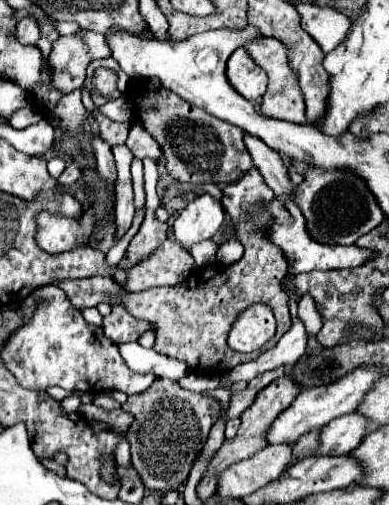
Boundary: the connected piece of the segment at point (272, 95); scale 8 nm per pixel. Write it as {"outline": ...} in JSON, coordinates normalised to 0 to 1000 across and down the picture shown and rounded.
{"outline":[[[661,75],[645,87],[635,87],[630,99],[656,119],[656,127],[666,127],[686,143],[686,154],[692,154],[686,182],[676,186],[676,198],[671,198],[671,226],[681,226],[692,234],[758,242],[758,246],[784,246],[789,238],[784,238],[779,182],[769,182],[769,154],[763,154],[763,147],[743,135],[738,91],[722,79],[707,79],[707,75]]]}

